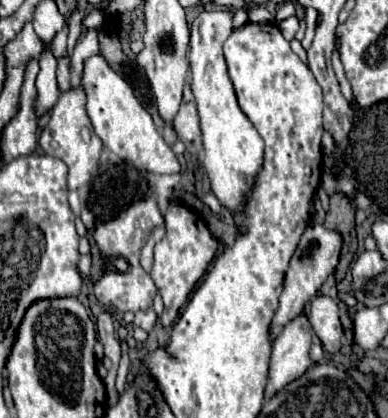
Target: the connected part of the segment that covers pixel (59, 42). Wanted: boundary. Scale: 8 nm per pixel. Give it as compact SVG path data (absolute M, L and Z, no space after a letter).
M65 26L65 28L55 36L55 40L53 40L53 44L51 44L53 54L55 54L57 58L67 56L67 32L69 32L69 28Z

